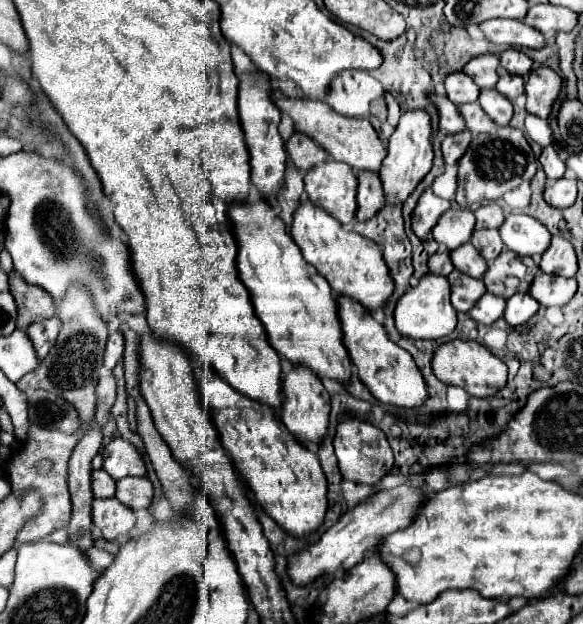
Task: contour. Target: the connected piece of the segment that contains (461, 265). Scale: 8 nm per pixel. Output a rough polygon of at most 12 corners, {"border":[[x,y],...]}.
{"border":[[469,242],[451,252],[455,268],[483,278],[485,258]]}

